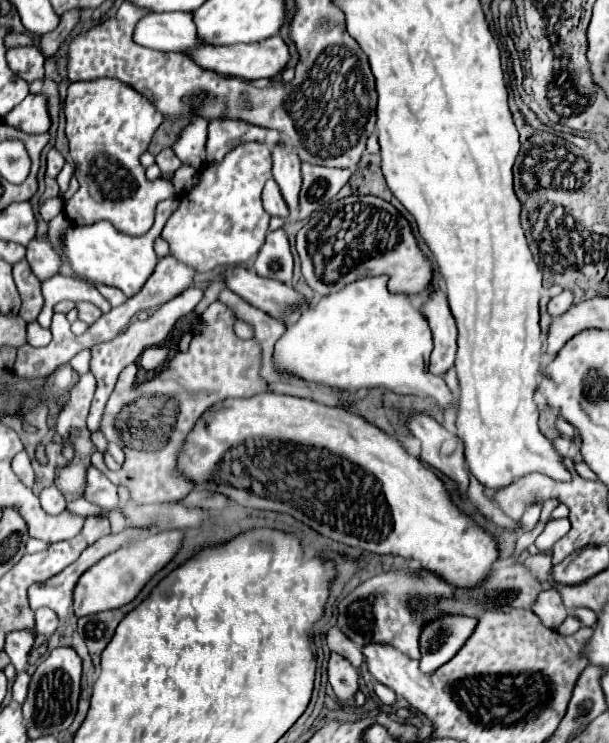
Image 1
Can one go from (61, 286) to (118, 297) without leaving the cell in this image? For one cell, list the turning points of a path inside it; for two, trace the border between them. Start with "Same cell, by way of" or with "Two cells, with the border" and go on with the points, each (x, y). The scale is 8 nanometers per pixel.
Two cells, with the border (95, 284), (95, 286), (98, 288), (98, 291), (100, 291), (100, 293), (110, 302), (110, 305), (113, 308)

